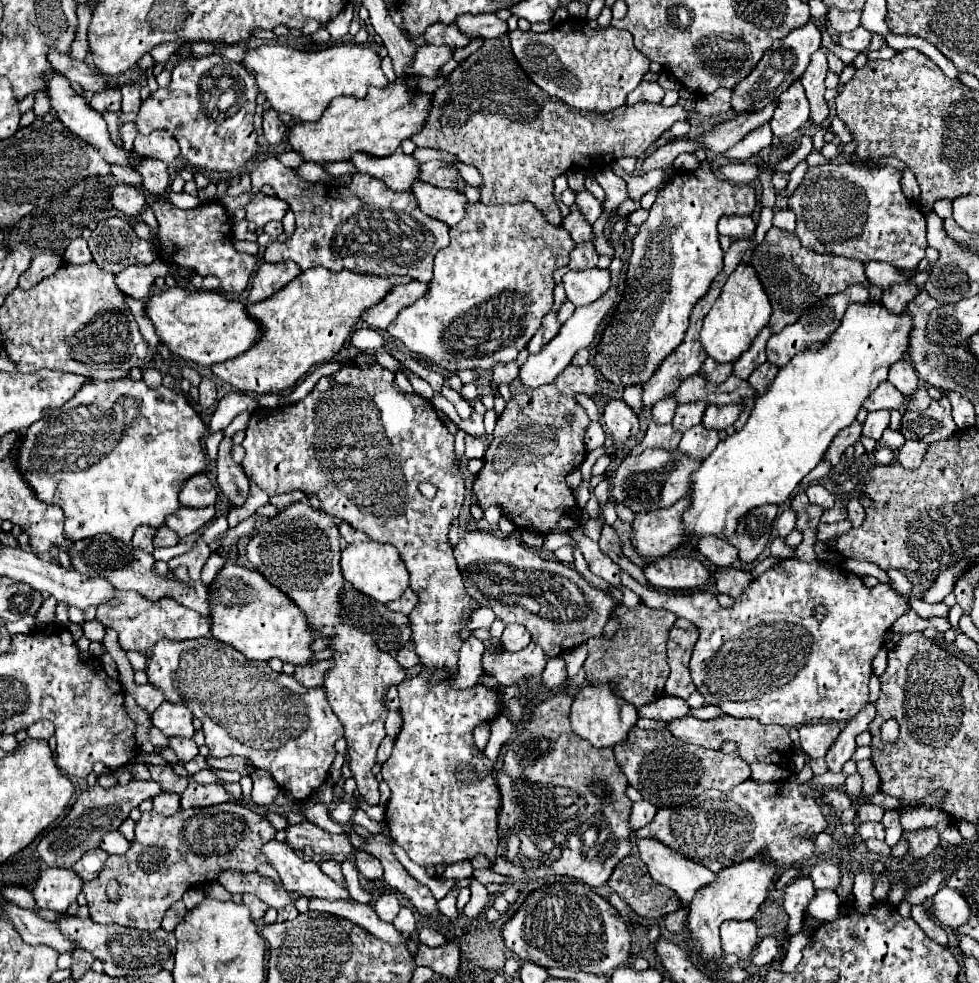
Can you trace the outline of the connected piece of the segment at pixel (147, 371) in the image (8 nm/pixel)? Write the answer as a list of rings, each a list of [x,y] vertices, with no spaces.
[[[144,368],[144,370],[142,370],[142,380],[144,380],[146,386],[150,386],[150,388],[158,388],[160,382],[162,382],[160,372],[158,372],[156,368]]]

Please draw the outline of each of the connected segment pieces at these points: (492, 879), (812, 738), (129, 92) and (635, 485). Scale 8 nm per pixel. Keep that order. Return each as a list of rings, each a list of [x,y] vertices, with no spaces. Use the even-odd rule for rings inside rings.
[[[491,869],[474,870],[473,876],[483,885],[488,883],[502,884],[508,881],[508,877],[500,875]]]
[[[816,722],[810,726],[800,726],[798,732],[800,732],[802,750],[810,758],[820,758],[826,756],[826,750],[838,738],[840,726],[836,722]]]
[[[136,84],[120,86],[122,92],[122,112],[138,112],[140,110],[140,92]]]
[[[648,448],[640,456],[628,456],[622,460],[612,482],[612,500],[614,504],[628,506],[634,514],[646,514],[658,508],[668,508],[676,500],[686,496],[690,474],[698,470],[698,466],[698,460],[678,454],[676,450],[668,452],[660,448]]]

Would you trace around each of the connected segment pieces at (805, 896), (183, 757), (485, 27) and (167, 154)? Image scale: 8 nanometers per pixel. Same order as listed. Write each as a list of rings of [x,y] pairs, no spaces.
[[[810,876],[796,878],[794,882],[790,882],[784,888],[784,910],[790,916],[788,926],[786,926],[788,938],[802,932],[804,916],[806,916],[806,906],[812,902],[814,894],[816,894],[816,890],[814,890],[814,884],[812,884]]]
[[[168,738],[168,748],[176,752],[180,764],[186,764],[198,754],[198,746],[194,744],[194,740],[188,740],[188,738]]]
[[[462,14],[456,18],[454,22],[458,26],[458,30],[462,30],[464,34],[472,36],[482,36],[482,38],[498,38],[502,34],[508,32],[508,24],[498,20],[494,14],[482,14],[482,16],[470,16],[470,14]]]
[[[156,130],[156,132],[150,132],[148,136],[138,134],[134,140],[134,150],[142,156],[158,158],[166,164],[170,164],[180,154],[178,142],[166,130]]]

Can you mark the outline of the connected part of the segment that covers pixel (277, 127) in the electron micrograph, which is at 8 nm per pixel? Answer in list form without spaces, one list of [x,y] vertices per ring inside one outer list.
[[[268,110],[264,114],[264,136],[272,146],[278,146],[286,138],[286,126],[278,120],[278,114],[274,110]]]

